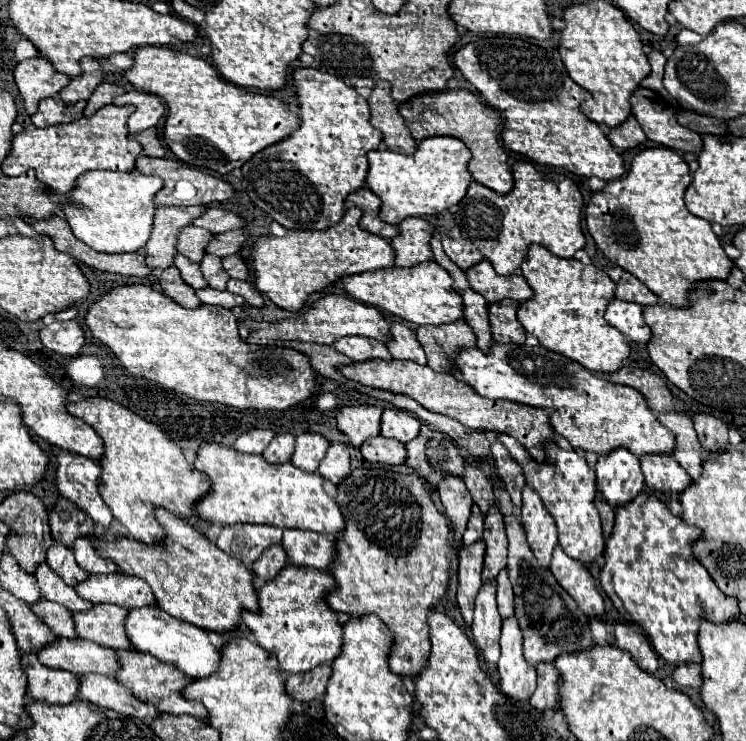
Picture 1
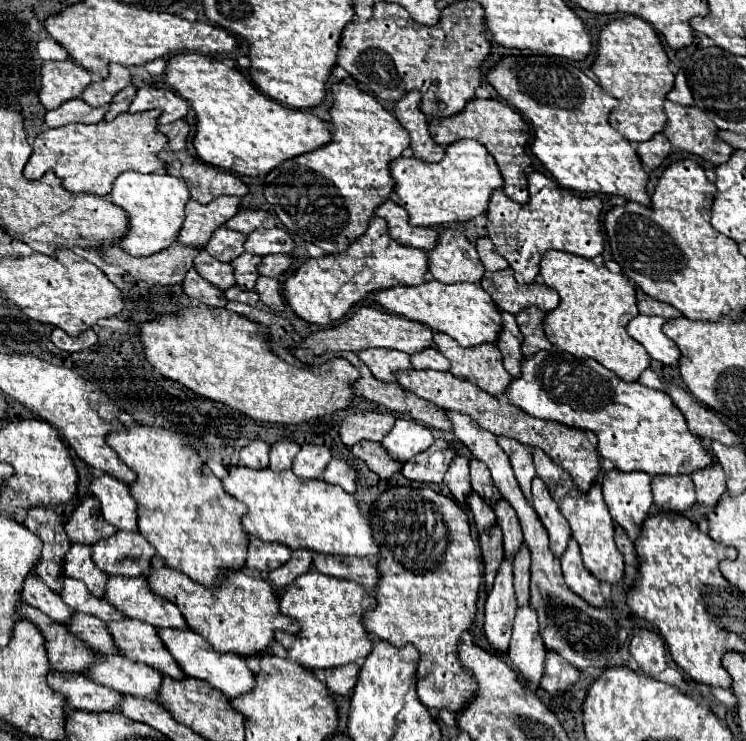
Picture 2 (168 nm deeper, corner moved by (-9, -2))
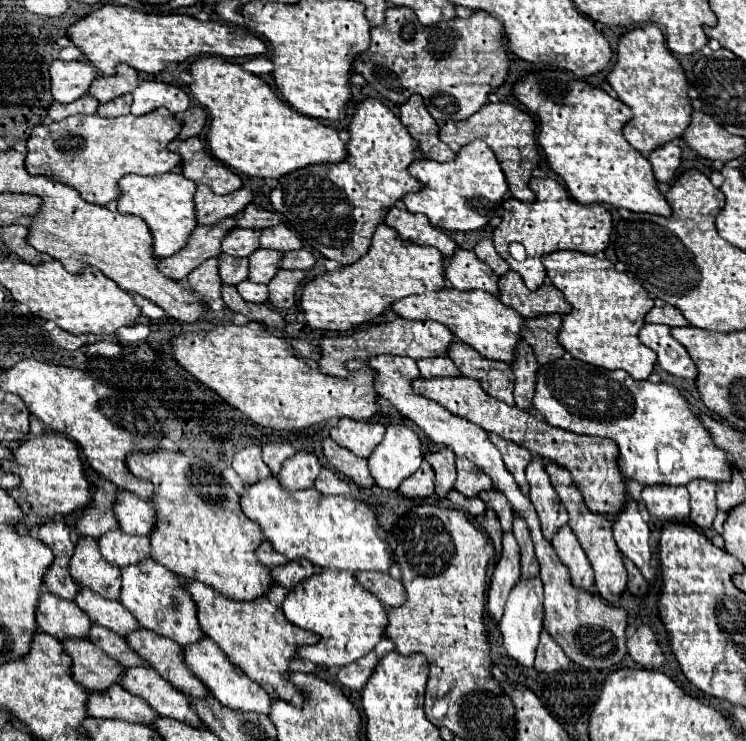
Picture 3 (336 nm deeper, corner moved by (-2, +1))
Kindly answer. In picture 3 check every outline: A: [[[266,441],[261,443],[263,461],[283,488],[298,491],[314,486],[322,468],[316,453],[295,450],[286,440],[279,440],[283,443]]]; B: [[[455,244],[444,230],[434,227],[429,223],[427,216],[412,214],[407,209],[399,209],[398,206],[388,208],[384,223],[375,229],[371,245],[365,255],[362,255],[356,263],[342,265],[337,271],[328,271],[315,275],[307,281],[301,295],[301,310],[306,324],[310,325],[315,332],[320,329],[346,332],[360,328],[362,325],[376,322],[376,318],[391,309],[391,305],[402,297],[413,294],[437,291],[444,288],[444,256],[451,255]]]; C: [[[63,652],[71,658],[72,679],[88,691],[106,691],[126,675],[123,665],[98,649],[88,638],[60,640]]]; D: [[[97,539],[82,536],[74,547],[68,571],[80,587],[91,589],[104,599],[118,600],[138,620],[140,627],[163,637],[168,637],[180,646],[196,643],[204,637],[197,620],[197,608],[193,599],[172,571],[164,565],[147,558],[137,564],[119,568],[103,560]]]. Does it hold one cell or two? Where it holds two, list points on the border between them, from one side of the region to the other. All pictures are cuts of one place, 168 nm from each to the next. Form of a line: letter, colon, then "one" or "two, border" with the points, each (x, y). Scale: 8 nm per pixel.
A: two, border (296, 450), (281, 464), (276, 475)
B: two, border (384, 221), (402, 238), (417, 244), (433, 246), (443, 256)
C: one
D: two, border (121, 568), (120, 584), (118, 600)

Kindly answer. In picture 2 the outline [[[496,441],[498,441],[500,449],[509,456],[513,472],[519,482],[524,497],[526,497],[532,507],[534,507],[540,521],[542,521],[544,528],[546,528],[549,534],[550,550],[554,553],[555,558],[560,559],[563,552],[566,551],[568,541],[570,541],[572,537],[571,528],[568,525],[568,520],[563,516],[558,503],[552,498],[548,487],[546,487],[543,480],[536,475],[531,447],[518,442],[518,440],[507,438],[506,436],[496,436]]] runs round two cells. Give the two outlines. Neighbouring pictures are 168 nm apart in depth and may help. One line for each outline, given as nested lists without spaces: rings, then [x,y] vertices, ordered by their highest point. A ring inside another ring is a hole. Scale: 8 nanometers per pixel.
[[[496,436],[500,449],[509,456],[513,472],[524,497],[531,501],[531,482],[536,475],[531,447],[506,436]]]
[[[538,475],[531,482],[530,503],[549,534],[550,550],[555,558],[560,559],[572,537],[571,528],[558,503],[554,501],[548,487]]]

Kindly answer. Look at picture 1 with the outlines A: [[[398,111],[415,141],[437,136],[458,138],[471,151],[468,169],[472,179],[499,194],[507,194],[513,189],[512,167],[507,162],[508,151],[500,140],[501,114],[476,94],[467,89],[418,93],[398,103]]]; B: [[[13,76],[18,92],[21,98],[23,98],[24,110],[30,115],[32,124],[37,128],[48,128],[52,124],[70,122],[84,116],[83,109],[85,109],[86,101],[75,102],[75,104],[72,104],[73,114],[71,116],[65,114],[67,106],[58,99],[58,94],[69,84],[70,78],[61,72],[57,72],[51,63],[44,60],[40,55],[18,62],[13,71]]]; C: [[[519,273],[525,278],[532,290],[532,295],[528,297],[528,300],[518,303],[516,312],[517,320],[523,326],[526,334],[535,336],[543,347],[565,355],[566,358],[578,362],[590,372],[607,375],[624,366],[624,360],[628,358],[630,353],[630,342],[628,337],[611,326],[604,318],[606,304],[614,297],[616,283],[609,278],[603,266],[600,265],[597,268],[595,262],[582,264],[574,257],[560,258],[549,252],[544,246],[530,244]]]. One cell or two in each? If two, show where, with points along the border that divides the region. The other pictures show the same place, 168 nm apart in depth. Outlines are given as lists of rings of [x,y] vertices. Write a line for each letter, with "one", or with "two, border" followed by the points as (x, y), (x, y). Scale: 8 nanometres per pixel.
A: one
B: two, border (57, 97), (44, 98), (30, 115)
C: one

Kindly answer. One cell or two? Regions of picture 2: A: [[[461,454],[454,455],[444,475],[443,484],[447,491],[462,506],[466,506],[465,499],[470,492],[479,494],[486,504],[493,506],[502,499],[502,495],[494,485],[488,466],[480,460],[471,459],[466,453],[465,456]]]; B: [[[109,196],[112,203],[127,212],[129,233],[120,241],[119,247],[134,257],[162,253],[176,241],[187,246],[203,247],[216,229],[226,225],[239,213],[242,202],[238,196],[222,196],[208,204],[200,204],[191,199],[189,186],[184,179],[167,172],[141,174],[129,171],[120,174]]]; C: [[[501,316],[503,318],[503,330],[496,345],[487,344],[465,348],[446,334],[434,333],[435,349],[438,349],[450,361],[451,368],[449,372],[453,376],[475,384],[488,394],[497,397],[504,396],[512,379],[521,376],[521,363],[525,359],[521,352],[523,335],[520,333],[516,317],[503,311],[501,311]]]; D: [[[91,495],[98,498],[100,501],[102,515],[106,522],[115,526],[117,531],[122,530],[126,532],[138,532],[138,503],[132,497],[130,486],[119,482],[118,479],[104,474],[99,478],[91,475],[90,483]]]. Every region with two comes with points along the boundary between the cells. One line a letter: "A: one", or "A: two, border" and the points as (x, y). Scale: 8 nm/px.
A: two, border (470, 458), (468, 460), (468, 477), (473, 491)
B: two, border (190, 198), (185, 203), (185, 216), (177, 233), (177, 240)
C: two, border (495, 345), (501, 354), (503, 366), (513, 377)
D: one

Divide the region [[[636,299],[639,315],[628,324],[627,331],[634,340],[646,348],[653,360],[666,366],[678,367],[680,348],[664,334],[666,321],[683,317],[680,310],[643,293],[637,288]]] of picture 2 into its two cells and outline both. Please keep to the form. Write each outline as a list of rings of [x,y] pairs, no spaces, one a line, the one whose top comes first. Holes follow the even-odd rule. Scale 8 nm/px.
[[[637,288],[636,299],[639,314],[664,318],[667,321],[683,317],[680,310],[674,308],[674,306],[667,305],[666,302],[655,300],[655,298],[643,293],[642,289]]]
[[[639,314],[628,324],[627,331],[646,348],[653,360],[666,366],[678,367],[682,353],[678,345],[664,334],[666,321],[664,318]]]

